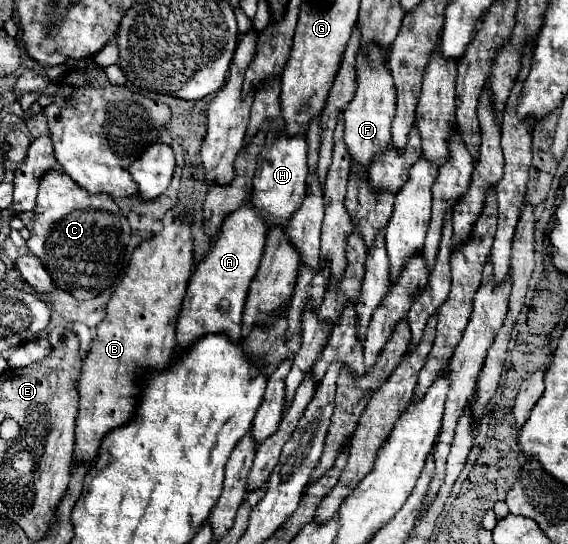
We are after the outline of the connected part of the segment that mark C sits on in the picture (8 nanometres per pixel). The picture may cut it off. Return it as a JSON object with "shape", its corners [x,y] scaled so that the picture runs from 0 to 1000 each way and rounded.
{"shape":[[[83,316],[83,324],[72,327],[69,357],[65,357],[65,379],[55,390],[33,393],[33,401],[44,408],[44,419],[55,426],[55,438],[48,441],[51,463],[69,472],[79,496],[93,511],[97,526],[104,533],[114,533],[129,540],[132,548],[153,551],[174,544],[181,533],[199,529],[202,518],[217,507],[220,496],[220,456],[231,434],[231,419],[210,379],[199,371],[188,357],[157,357],[150,346],[132,338],[118,320],[107,316]]]}

